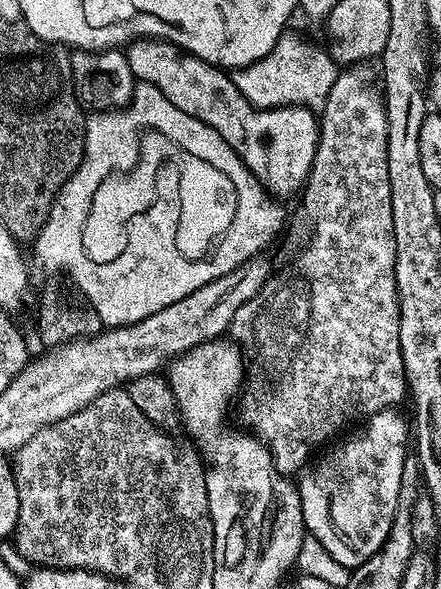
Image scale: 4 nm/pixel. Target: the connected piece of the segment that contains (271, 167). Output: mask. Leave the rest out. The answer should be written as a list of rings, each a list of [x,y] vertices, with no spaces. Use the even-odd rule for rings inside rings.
[[[139,39],[132,41],[129,45],[125,46],[124,52],[128,59],[128,67],[132,67],[132,75],[134,76],[135,82],[143,81],[152,87],[156,87],[164,95],[164,99],[168,99],[168,103],[172,103],[172,107],[180,107],[180,111],[184,111],[188,115],[200,119],[208,127],[212,127],[212,131],[216,131],[220,135],[220,139],[224,139],[224,143],[228,143],[228,147],[232,147],[232,151],[236,156],[246,164],[247,171],[249,171],[249,173],[261,183],[262,188],[265,189],[267,193],[273,195],[275,198],[283,199],[282,197],[292,196],[294,192],[297,194],[299,190],[305,186],[306,178],[310,176],[310,168],[314,162],[316,147],[318,146],[319,118],[316,116],[315,110],[308,109],[304,105],[282,105],[274,108],[258,108],[254,106],[253,103],[243,95],[242,91],[236,87],[233,76],[231,76],[227,70],[218,69],[215,65],[204,63],[198,57],[193,57],[191,53],[187,53],[186,50],[180,49],[177,45],[168,41]]]

